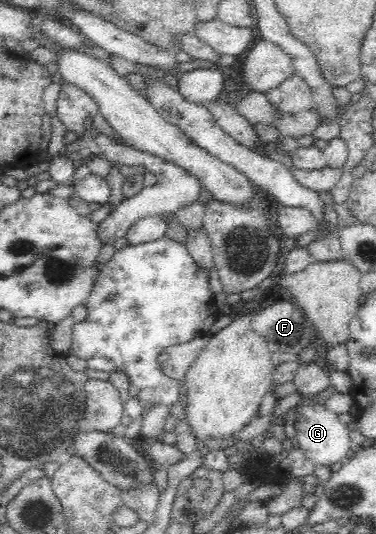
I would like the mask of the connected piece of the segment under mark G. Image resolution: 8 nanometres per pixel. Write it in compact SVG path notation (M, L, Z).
M318 402L316 404L304 404L297 410L300 416L296 422L296 437L293 444L302 449L306 458L312 460L317 466L328 467L347 460L352 441L347 426L339 422L337 415L326 410Z

